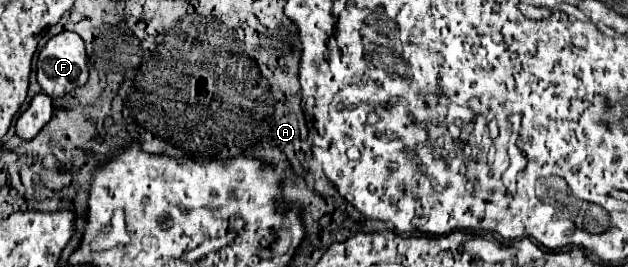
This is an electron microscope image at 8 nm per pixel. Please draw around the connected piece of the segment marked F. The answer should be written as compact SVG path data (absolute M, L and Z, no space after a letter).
M62 32L62 34L50 38L48 44L40 50L36 66L38 66L36 80L42 88L42 92L48 94L50 98L60 98L72 90L76 90L78 86L86 84L86 80L88 80L88 58L86 58L84 42L76 32Z

